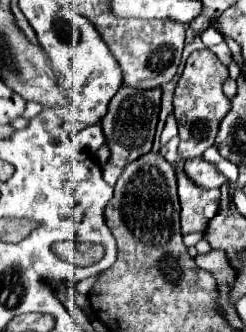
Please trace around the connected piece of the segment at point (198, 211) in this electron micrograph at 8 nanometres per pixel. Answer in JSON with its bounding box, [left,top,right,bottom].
[177,168,219,234]

